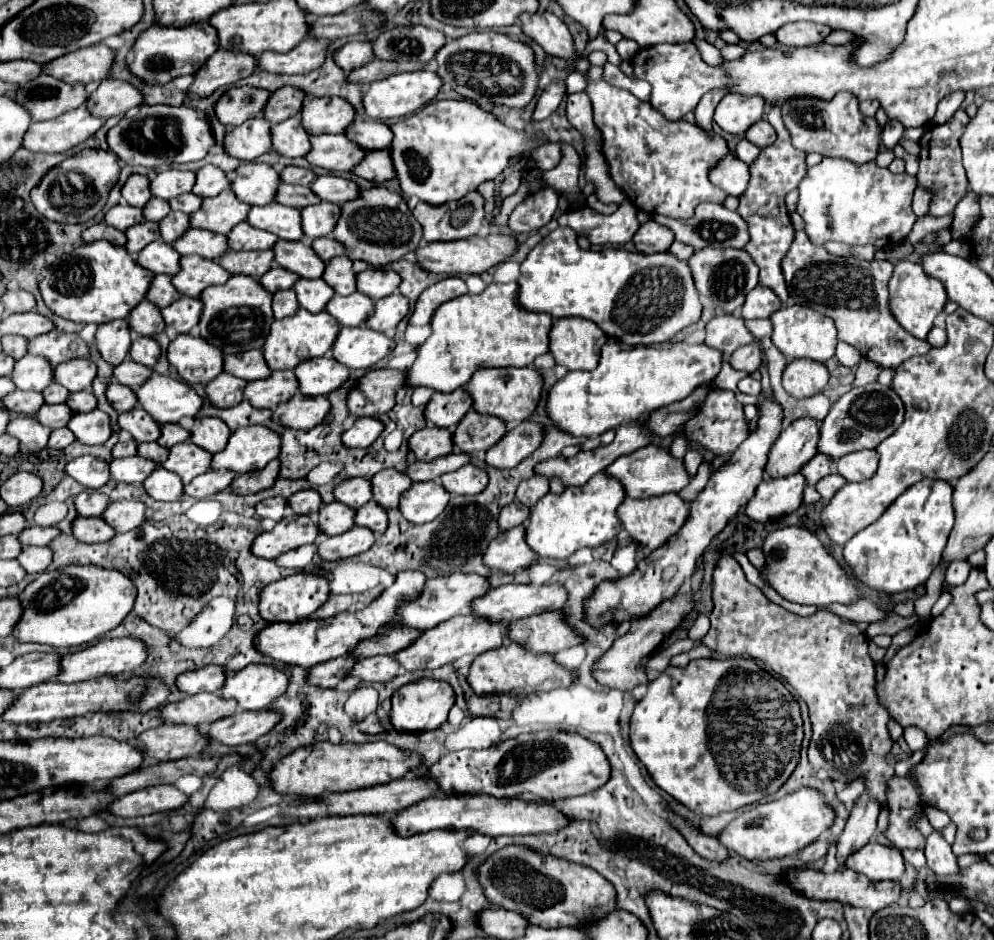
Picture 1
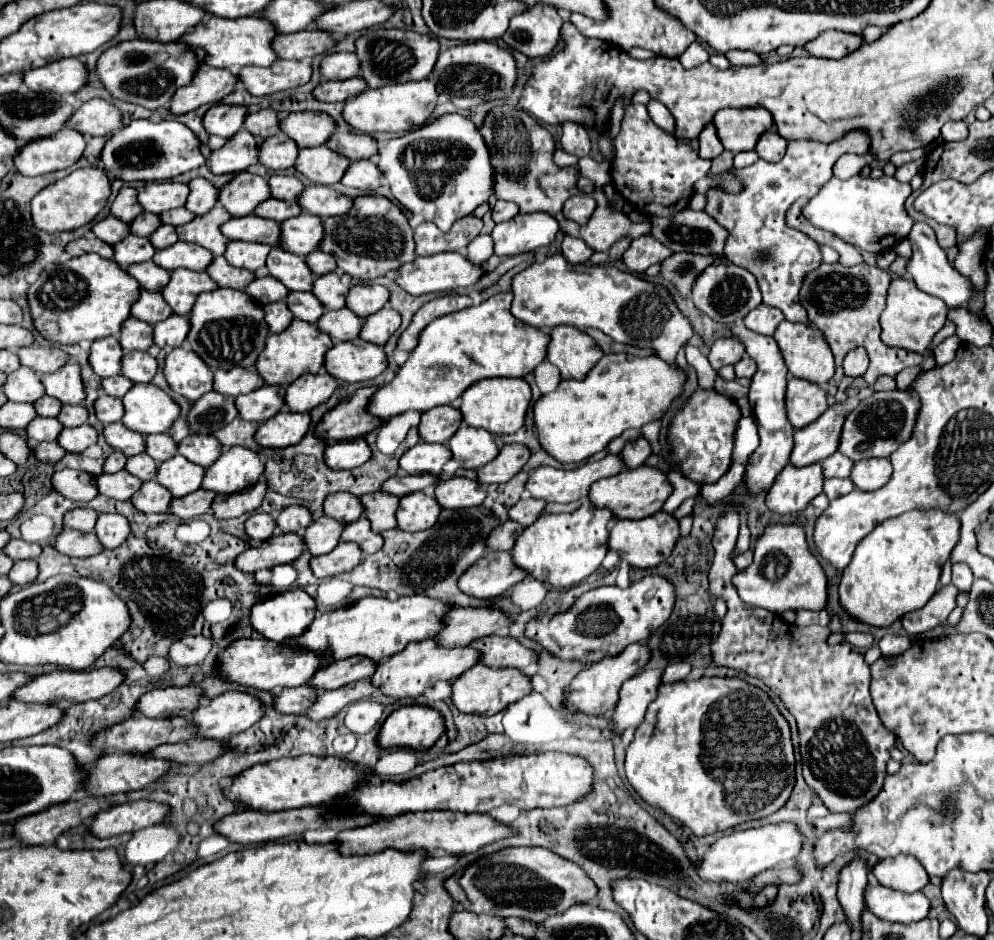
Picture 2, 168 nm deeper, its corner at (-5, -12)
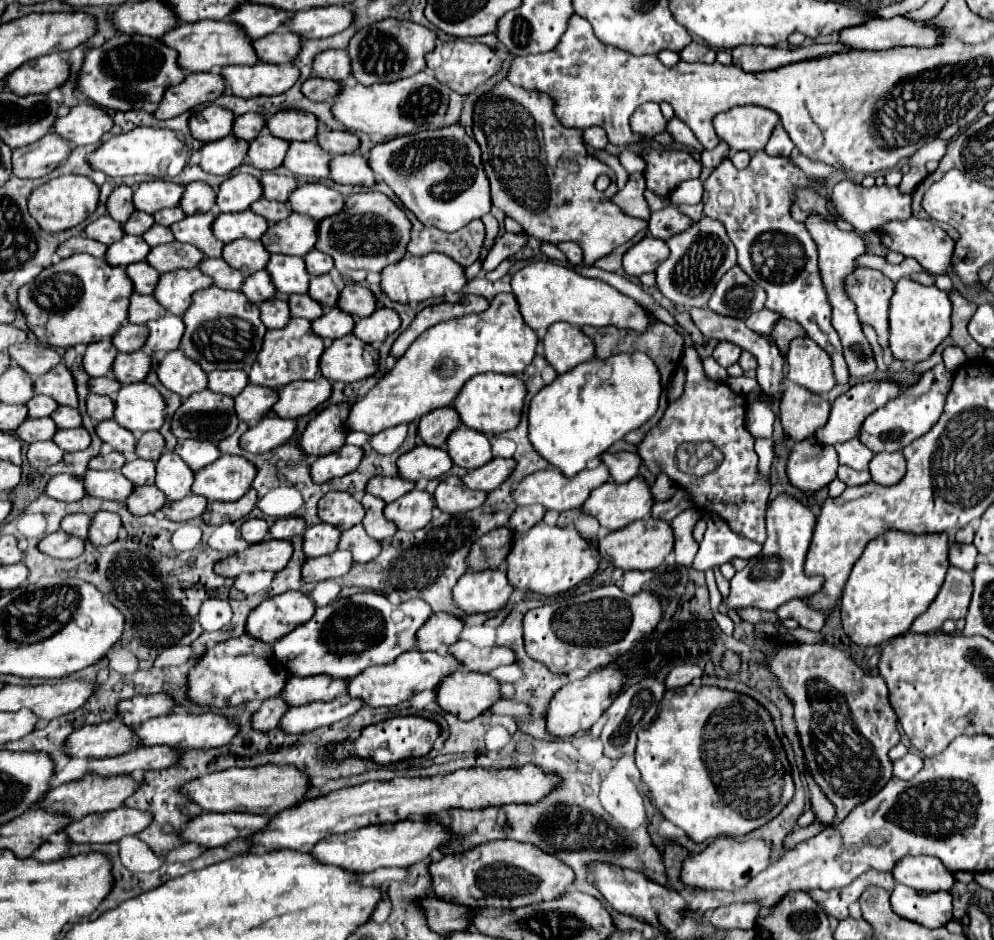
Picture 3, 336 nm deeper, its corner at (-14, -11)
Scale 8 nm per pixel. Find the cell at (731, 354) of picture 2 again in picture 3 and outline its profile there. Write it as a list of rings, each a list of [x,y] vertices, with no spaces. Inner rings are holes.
[[[720,341],[720,343],[716,345],[712,357],[714,357],[722,367],[730,367],[730,365],[734,365],[734,363],[738,361],[740,353],[742,353],[742,349],[740,349],[738,345],[734,345],[734,343],[730,343],[730,341]]]

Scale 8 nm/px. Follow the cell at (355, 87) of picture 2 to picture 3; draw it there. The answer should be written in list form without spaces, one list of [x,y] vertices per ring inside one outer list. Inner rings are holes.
[[[312,77],[312,79],[306,79],[302,83],[302,93],[310,101],[328,101],[328,99],[334,99],[338,95],[338,91],[340,91],[340,87],[338,87],[336,81],[324,81],[324,79]]]

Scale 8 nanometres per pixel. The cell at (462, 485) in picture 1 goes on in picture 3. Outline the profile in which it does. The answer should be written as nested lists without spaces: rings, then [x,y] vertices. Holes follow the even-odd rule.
[[[446,477],[434,491],[436,507],[444,513],[466,513],[480,507],[486,501],[484,491],[472,491],[464,487],[460,477]]]

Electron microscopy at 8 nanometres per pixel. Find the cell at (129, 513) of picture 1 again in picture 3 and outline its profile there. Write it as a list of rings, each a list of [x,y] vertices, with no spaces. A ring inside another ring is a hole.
[[[98,511],[92,515],[92,525],[88,527],[88,541],[92,541],[94,545],[108,545],[118,539],[120,527],[122,523],[116,513]]]

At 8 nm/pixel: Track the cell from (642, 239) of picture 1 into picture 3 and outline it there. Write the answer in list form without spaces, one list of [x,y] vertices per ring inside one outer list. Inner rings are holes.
[[[644,237],[636,245],[632,245],[622,259],[622,267],[628,275],[640,277],[642,273],[656,271],[656,267],[668,259],[668,245],[654,237]]]

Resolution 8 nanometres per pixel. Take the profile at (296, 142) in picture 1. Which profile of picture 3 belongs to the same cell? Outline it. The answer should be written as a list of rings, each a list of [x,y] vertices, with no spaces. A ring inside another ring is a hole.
[[[258,135],[248,143],[248,163],[260,171],[274,171],[284,161],[284,151],[288,151],[288,141],[276,139],[272,135]]]

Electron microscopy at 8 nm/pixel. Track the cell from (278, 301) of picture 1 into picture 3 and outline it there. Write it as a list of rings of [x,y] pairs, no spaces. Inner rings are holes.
[[[272,297],[272,299],[266,299],[264,303],[260,303],[260,319],[264,321],[264,325],[268,329],[286,327],[288,319],[290,319],[290,311],[288,311],[286,299]]]

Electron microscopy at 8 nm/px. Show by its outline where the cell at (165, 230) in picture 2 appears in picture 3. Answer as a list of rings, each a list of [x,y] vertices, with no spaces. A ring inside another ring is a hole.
[[[154,223],[154,225],[142,235],[142,239],[144,239],[150,247],[156,247],[156,245],[174,241],[174,235],[172,235],[172,231],[170,231],[168,227],[164,227],[164,225],[156,225],[156,223]]]

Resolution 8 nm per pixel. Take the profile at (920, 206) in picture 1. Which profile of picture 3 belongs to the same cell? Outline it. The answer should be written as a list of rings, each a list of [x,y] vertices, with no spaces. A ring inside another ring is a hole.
[[[910,217],[906,221],[886,223],[880,229],[880,243],[890,251],[902,253],[904,257],[914,257],[930,273],[946,273],[946,267],[950,267],[950,259],[954,251],[954,241],[940,227],[916,217]]]

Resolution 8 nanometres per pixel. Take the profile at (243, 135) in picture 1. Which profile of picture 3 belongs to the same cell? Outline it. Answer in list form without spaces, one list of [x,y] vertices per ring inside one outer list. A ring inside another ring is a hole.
[[[226,135],[224,139],[204,143],[200,149],[200,169],[212,175],[228,175],[232,169],[244,163],[248,153],[248,143]]]

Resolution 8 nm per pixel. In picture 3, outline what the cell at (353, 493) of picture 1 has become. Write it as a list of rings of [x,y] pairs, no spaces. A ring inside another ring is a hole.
[[[330,491],[318,503],[318,517],[340,531],[346,531],[364,519],[364,507],[350,493]]]

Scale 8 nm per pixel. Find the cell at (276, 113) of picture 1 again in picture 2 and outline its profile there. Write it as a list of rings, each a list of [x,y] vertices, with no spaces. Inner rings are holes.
[[[271,108],[251,112],[247,116],[247,120],[245,120],[245,126],[259,140],[275,136],[279,132],[279,114],[275,110],[271,110]]]

